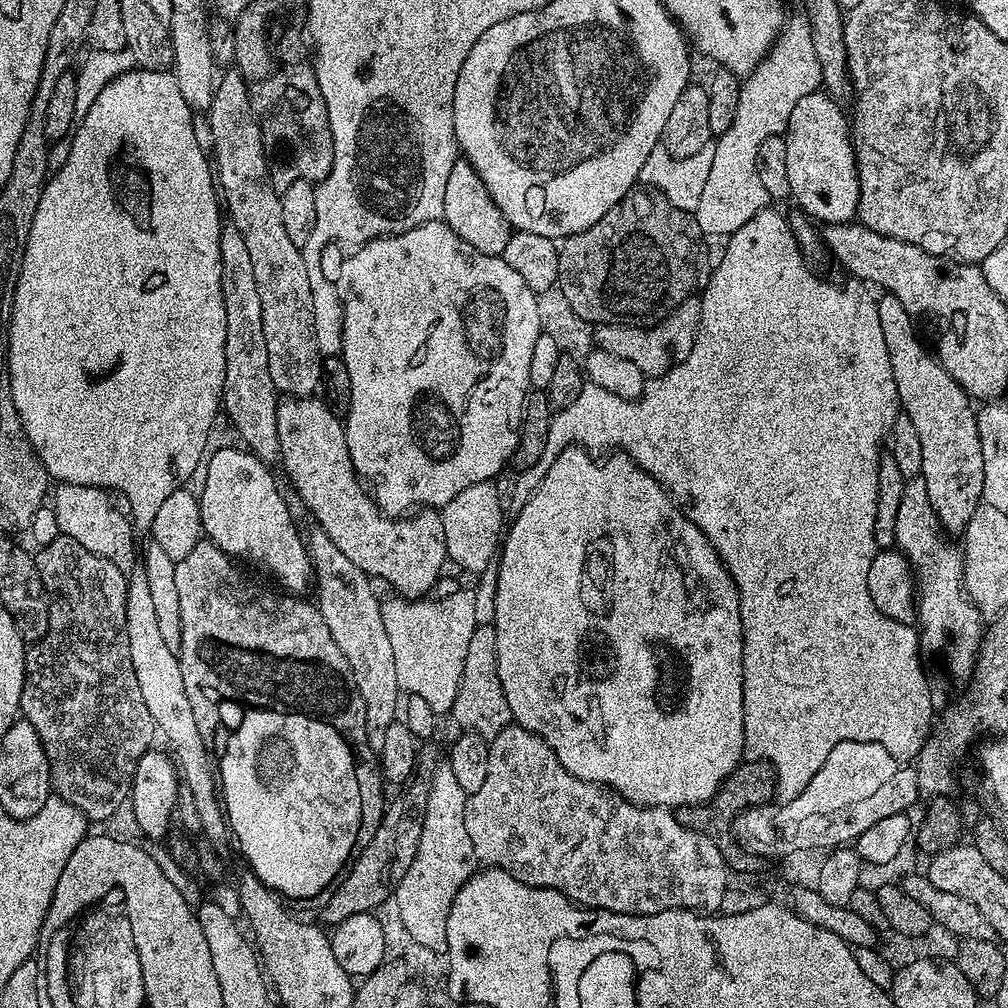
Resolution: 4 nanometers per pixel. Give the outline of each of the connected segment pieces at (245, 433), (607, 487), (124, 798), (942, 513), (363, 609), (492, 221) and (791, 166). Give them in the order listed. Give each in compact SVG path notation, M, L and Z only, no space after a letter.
M230 222L225 223L220 230L220 253L222 254L222 302L226 306L226 378L222 408L229 415L229 422L234 432L244 439L243 447L254 453L265 464L272 466L280 460L276 417L278 393L270 378L270 370L266 362L266 338L262 334L262 298L258 298L258 282L254 282L254 266L250 262L246 241L243 240L238 226Z
M573 446L564 448L558 458L546 470L546 478L538 482L538 490L530 494L526 506L522 506L520 512L511 517L510 523L506 528L506 535L502 540L502 547L498 553L498 590L496 591L496 619L494 627L496 630L496 653L498 654L498 678L502 682L502 694L506 694L508 709L512 715L512 720L520 724L526 730L530 730L534 735L540 736L554 750L558 762L570 770L578 778L586 782L603 784L606 788L611 788L617 792L623 800L629 800L632 804L640 804L643 808L667 808L675 810L678 808L688 808L692 804L704 804L711 798L719 788L724 785L724 779L742 763L745 755L746 745L744 742L744 683L742 682L742 646L744 645L744 635L742 634L742 614L740 613L740 595L722 562L722 558L714 550L714 546L686 518L684 513L676 506L675 500L669 496L667 490L659 484L650 474L646 474L632 461L626 453L619 450L613 451L605 460L595 460L593 453L587 448Z
M61 534L54 542L41 547L35 553L38 574L41 575L45 592L49 598L49 630L40 641L33 643L24 654L24 685L20 699L20 716L28 720L38 738L41 739L42 748L49 760L49 772L52 775L51 791L62 797L70 806L74 806L87 816L89 821L108 820L120 807L129 803L132 794L132 779L136 776L138 762L153 747L152 739L157 739L158 733L154 718L150 718L150 709L142 699L142 689L138 687L138 677L134 675L134 662L130 662L130 642L126 638L126 590L128 589L128 576L114 562L102 558L98 554L90 554L86 546L74 542L74 538Z
M884 294L881 297L876 300L876 309L882 326L882 338L886 342L886 354L890 354L894 386L898 386L900 407L910 416L915 429L918 430L918 442L922 446L920 475L926 482L926 494L930 494L930 506L934 506L934 514L938 514L940 527L945 533L963 533L974 510L981 504L984 494L984 463L980 431L976 421L977 409L962 390L962 386L958 386L958 382L950 378L950 374L941 366L939 359L931 351L924 352L919 338L916 337L916 328L912 325L915 324L914 318L902 306L902 302L898 302L898 298L891 294Z
M318 523L311 527L306 532L306 547L308 557L312 559L315 599L322 622L326 622L334 642L338 642L338 650L342 650L346 662L350 662L358 694L362 694L362 702L366 706L367 744L372 752L378 754L385 742L387 727L398 718L396 699L402 691L398 670L394 670L394 649L390 647L390 638L386 638L386 626L382 626L382 600L376 597L370 577L358 570L358 566L354 566L354 562L334 546L334 542L330 542L326 530L322 530Z
M457 159L456 165L450 170L450 179L446 182L446 202L444 203L444 223L462 238L462 242L474 246L478 254L487 256L503 256L506 242L510 242L513 229L508 219L498 210L494 198L490 198L490 190L486 190L486 182L474 170L474 166L467 160Z
M820 90L806 94L806 98L798 98L798 106L794 106L788 129L782 135L786 142L786 175L790 178L791 199L797 200L801 204L797 205L804 210L824 208L831 223L846 224L857 219L860 179L856 169L856 150L852 147L850 120L835 103L839 104L831 95Z

